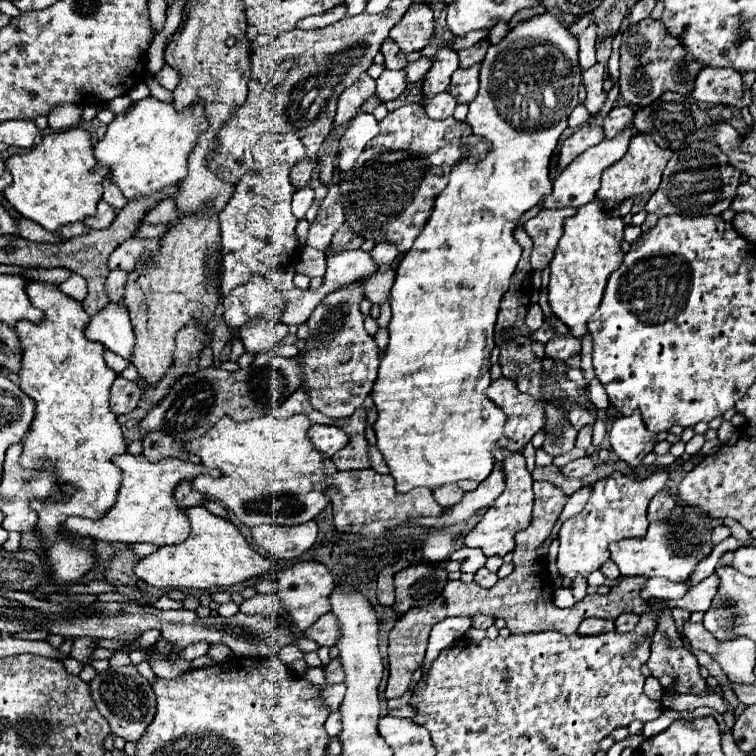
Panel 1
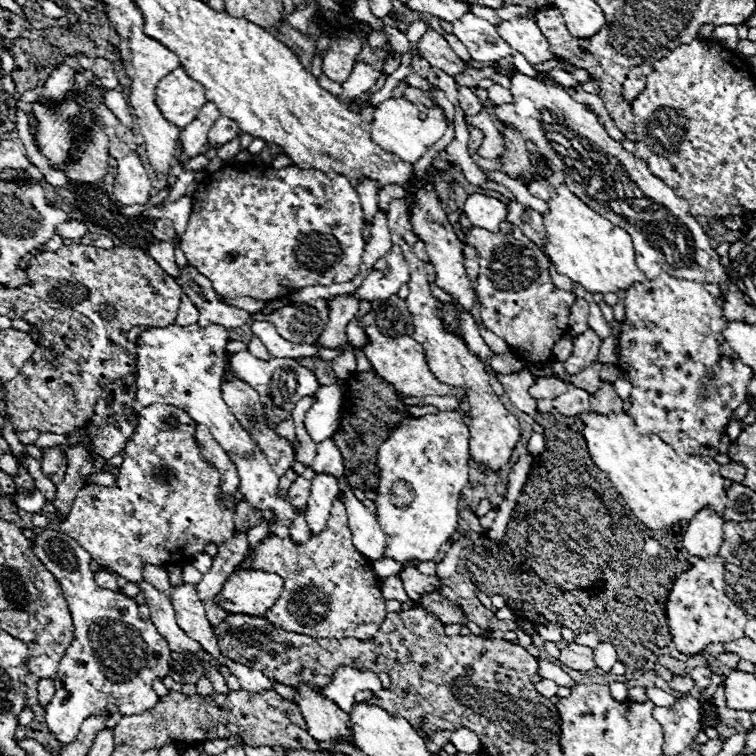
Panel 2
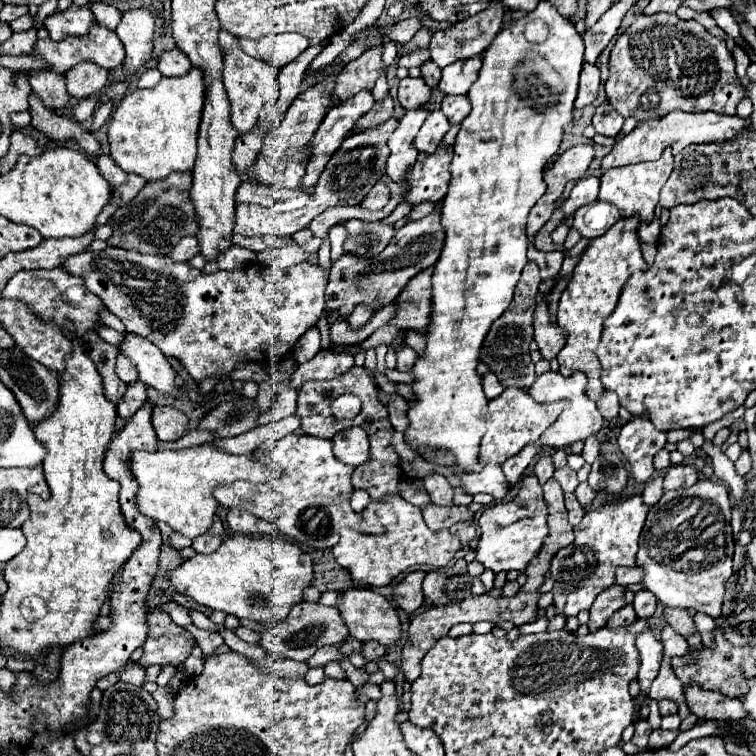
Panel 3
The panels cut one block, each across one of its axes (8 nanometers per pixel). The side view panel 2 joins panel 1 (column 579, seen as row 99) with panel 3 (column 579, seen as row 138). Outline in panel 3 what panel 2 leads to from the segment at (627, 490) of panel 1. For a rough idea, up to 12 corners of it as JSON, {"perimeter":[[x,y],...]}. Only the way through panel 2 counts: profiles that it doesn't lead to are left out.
{"perimeter":[[640,496],[586,510],[552,560],[558,614],[590,610],[636,566]]}

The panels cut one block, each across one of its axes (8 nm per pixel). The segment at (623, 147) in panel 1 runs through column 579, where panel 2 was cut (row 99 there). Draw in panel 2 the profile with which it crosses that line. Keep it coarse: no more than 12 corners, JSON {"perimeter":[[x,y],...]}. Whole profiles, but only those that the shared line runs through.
{"perimeter":[[182,66],[160,80],[156,102],[184,128],[208,100]]}

